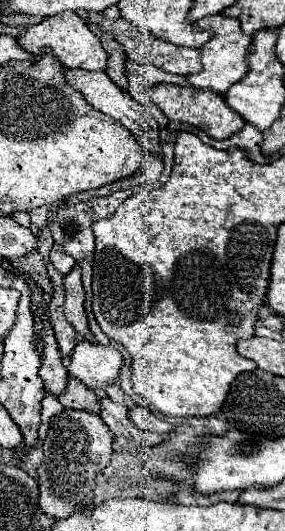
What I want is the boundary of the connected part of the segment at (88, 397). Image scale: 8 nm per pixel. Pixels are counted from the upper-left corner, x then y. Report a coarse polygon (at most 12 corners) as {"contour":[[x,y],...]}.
{"contour":[[68,379],[58,401],[68,409],[100,411],[94,391]]}

